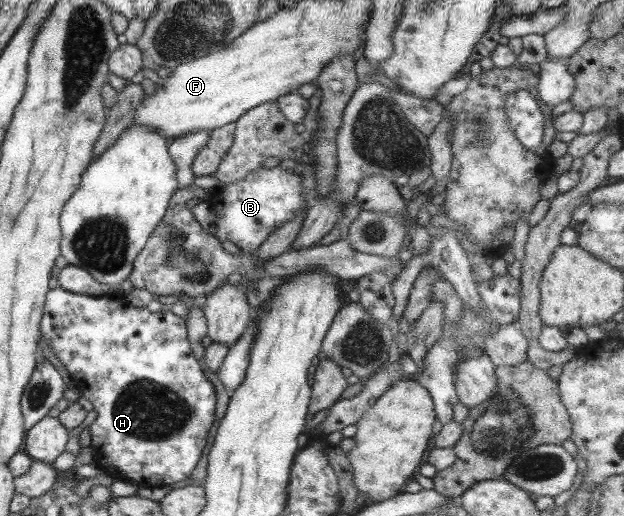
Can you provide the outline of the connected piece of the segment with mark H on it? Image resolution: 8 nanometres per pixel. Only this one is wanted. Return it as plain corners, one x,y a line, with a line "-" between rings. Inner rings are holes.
58,286
48,291
45,307
43,308
40,330
41,336
46,339
44,343
46,347
49,344
53,347
52,352
63,363
66,370
68,370
69,376
79,388
80,395
92,402
94,410
98,413
97,418
89,427
92,434
90,448
93,451
93,462
102,470
102,473
114,476
116,479
127,479
137,483
137,486
144,487
162,487
185,481
192,477
192,472
194,472
202,456
202,452
206,448
208,434
216,418
217,398
214,385
210,383
210,380
208,380
205,372
193,355
184,319
178,317
172,311
162,311
160,309
157,312
151,312
147,307
133,307
124,299
117,298
111,294
98,297
88,296
76,294

